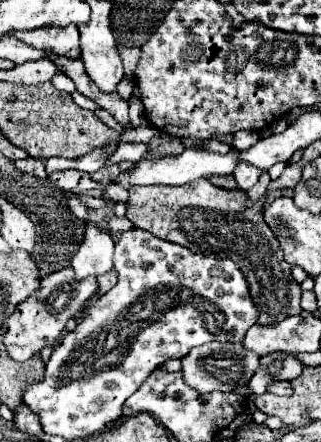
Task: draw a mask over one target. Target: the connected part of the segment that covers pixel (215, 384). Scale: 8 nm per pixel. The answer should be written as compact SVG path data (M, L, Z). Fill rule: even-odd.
M213 341L209 345L195 347L181 359L181 371L187 385L197 389L199 393L211 393L211 391L235 391L237 387L243 387L249 383L253 373L259 367L259 355L249 353L243 349L241 343L225 343Z

